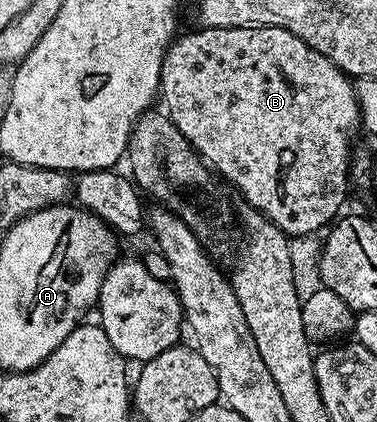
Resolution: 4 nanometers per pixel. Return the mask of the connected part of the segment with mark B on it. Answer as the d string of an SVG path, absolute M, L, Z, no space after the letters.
M264 26L263 28L197 28L194 34L182 33L174 37L169 49L163 56L161 65L161 89L159 102L162 102L164 113L169 115L171 124L183 132L194 150L222 179L226 178L243 197L248 205L259 211L264 218L274 222L284 234L313 234L317 229L328 227L342 213L341 205L345 202L345 193L351 190L349 167L351 165L351 151L354 149L353 137L361 126L361 105L357 102L357 87L349 75L344 74L327 56L315 52L299 36L287 32L283 28Z

